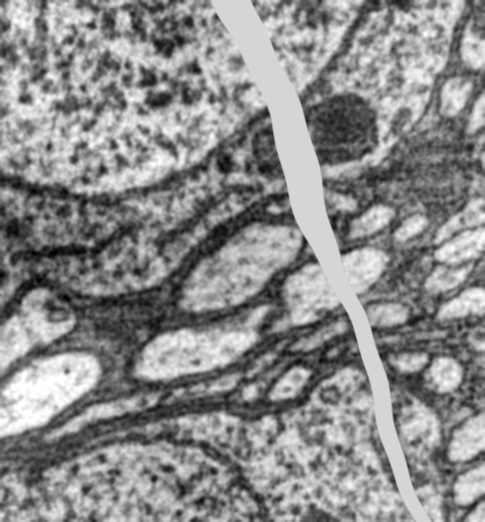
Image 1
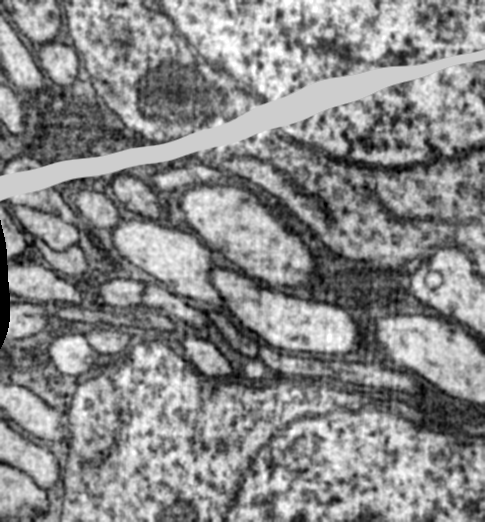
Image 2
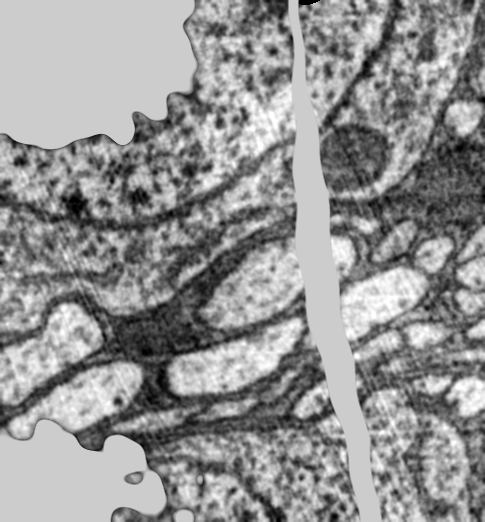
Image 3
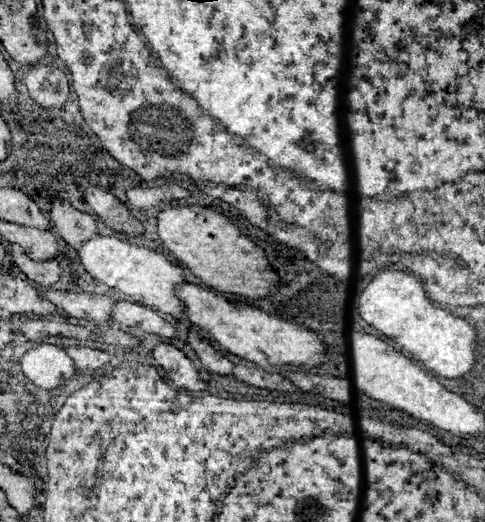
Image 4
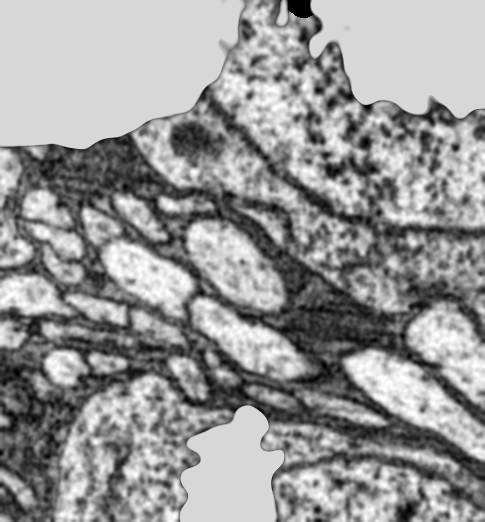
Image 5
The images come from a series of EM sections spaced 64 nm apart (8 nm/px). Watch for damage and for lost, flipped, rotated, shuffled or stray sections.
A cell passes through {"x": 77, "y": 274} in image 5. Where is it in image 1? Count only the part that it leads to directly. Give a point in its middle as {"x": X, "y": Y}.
{"x": 442, "y": 279}

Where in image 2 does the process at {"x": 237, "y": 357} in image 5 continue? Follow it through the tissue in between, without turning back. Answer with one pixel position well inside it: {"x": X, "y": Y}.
{"x": 285, "y": 323}

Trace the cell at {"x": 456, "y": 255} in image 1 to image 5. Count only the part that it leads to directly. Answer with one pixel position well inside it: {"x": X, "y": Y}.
{"x": 67, "y": 244}

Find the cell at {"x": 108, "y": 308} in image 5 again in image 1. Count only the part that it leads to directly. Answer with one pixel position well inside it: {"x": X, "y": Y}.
{"x": 393, "y": 315}

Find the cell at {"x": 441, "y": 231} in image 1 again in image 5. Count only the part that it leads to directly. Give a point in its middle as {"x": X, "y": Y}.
{"x": 39, "y": 206}

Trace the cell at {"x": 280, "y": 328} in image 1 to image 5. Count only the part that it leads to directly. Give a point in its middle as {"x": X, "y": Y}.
{"x": 159, "y": 283}

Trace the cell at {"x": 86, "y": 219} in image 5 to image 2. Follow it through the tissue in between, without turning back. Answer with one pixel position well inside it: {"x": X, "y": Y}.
{"x": 99, "y": 210}

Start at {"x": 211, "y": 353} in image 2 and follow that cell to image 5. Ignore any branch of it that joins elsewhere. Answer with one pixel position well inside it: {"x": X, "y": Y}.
{"x": 190, "y": 378}

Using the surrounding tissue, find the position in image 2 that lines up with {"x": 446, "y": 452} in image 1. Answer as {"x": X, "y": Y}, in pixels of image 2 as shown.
{"x": 68, "y": 432}

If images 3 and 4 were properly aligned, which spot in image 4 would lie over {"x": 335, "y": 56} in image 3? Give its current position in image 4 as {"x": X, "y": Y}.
{"x": 181, "y": 31}

